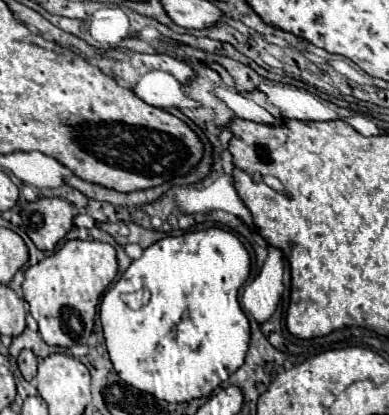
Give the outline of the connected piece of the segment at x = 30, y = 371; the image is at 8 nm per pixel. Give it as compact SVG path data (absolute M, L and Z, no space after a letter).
M23 349L17 361L19 361L19 371L21 371L21 375L23 375L27 381L31 381L31 379L37 375L37 357L33 355L33 351Z

